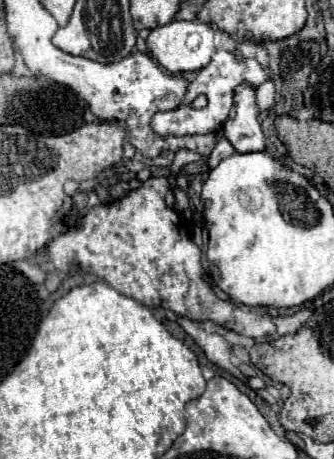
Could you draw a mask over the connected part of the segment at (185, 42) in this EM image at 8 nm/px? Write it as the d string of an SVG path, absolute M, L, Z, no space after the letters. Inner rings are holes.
M173 20L165 26L151 30L151 34L147 38L147 48L149 48L151 58L155 62L159 62L167 72L171 72L171 74L195 72L195 70L201 70L203 66L207 66L211 62L211 56L215 52L213 28L209 24L199 22L199 20L191 20L191 22Z

